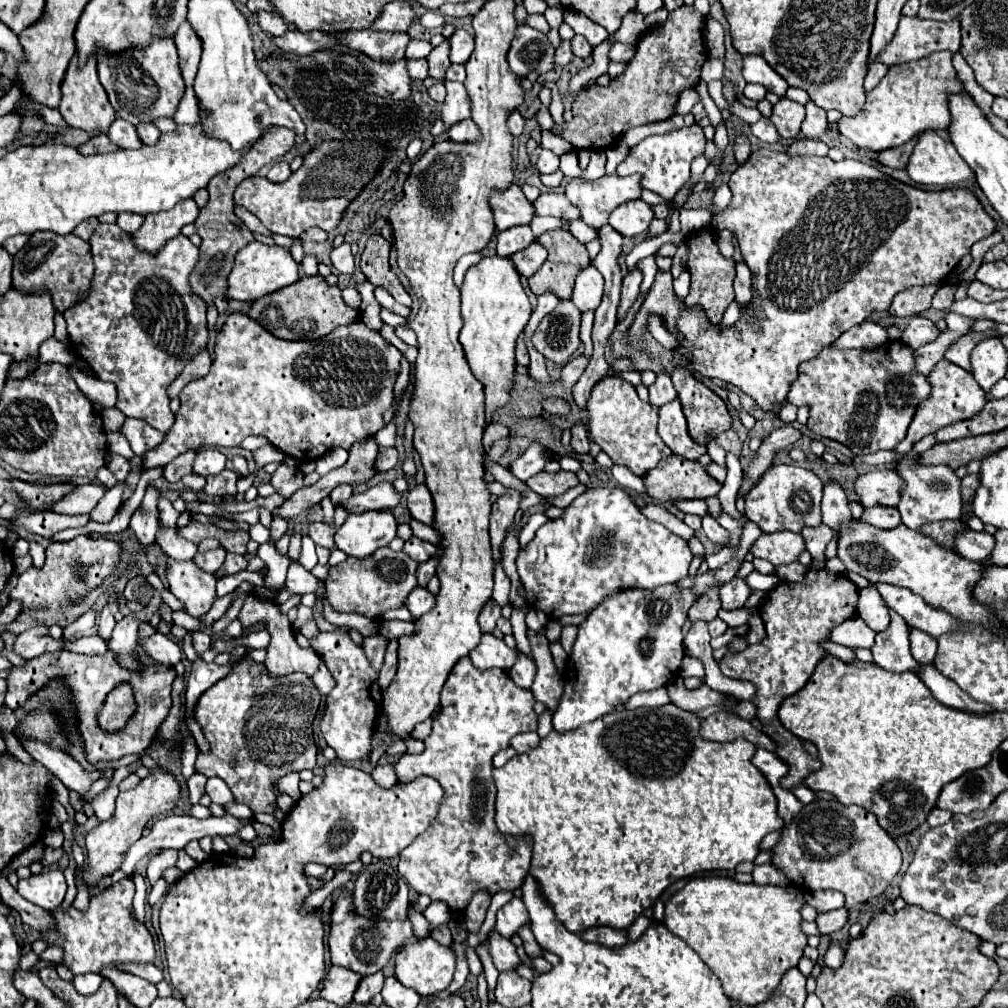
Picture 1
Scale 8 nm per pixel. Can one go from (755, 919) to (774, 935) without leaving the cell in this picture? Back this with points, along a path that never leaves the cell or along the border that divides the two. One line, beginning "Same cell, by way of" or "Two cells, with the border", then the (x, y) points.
Same cell, by way of (760, 931)

